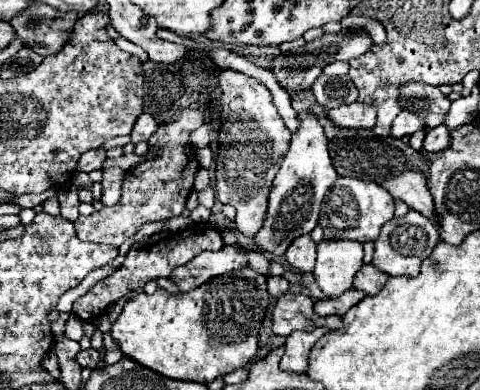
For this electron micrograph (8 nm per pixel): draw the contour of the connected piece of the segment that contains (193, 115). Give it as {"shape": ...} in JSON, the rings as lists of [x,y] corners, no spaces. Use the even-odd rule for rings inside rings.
{"shape":[[[184,110],[180,120],[160,124],[156,134],[148,140],[150,146],[156,146],[158,156],[126,172],[122,184],[122,196],[114,206],[104,206],[102,210],[94,210],[90,216],[80,216],[74,222],[78,238],[84,242],[104,242],[120,246],[124,240],[134,236],[144,224],[180,216],[182,210],[186,208],[186,198],[194,186],[194,178],[198,172],[196,152],[192,150],[188,136],[192,130],[202,126],[202,122],[204,122],[202,112]]]}

